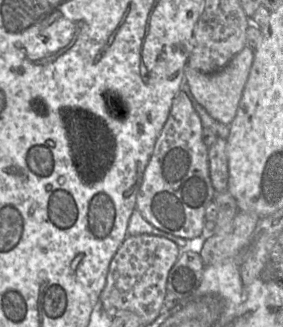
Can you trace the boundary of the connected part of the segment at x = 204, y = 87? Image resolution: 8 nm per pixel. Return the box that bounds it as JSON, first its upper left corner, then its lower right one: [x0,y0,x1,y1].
[185,46,254,125]

